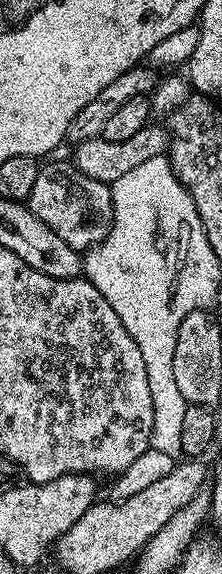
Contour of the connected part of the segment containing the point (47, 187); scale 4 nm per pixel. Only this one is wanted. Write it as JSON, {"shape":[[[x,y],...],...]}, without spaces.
{"shape":[[[73,163],[45,165],[38,168],[35,187],[31,187],[29,209],[47,223],[68,244],[78,251],[88,251],[111,231],[113,222],[113,190],[99,179],[88,178]]]}

